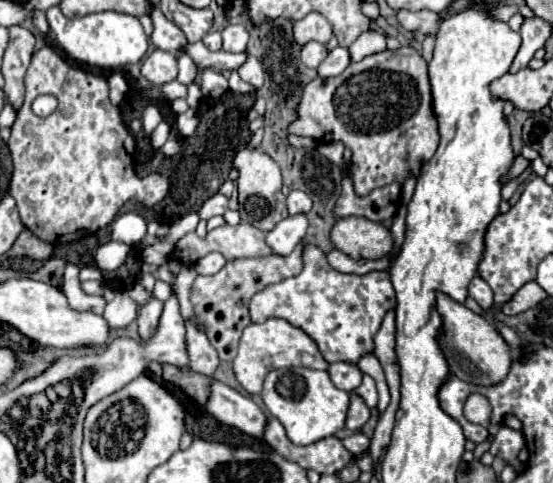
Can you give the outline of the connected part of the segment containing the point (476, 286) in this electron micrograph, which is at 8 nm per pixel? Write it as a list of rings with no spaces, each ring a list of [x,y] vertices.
[[[475,276],[475,278],[471,280],[471,284],[469,284],[469,296],[475,298],[477,304],[479,304],[483,310],[489,310],[489,308],[493,306],[493,292],[491,292],[489,284],[487,284],[483,278],[479,278],[479,276]]]

